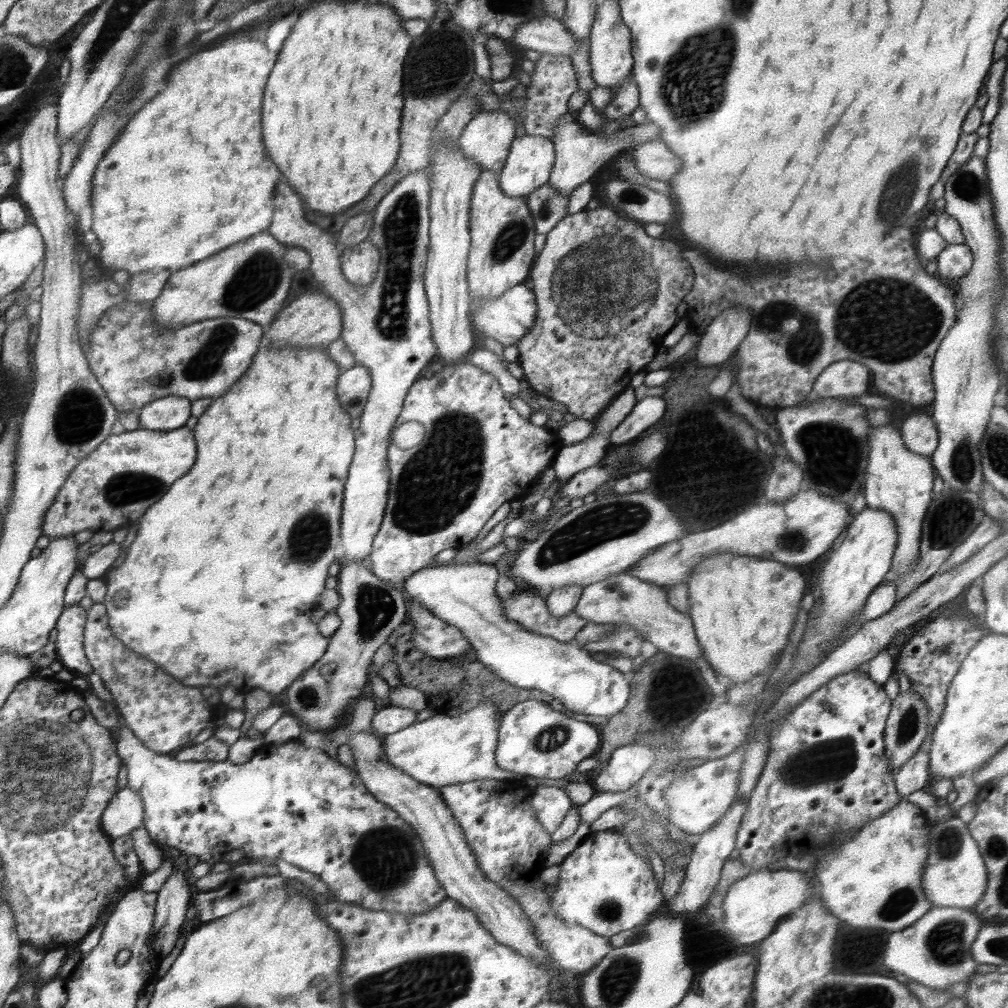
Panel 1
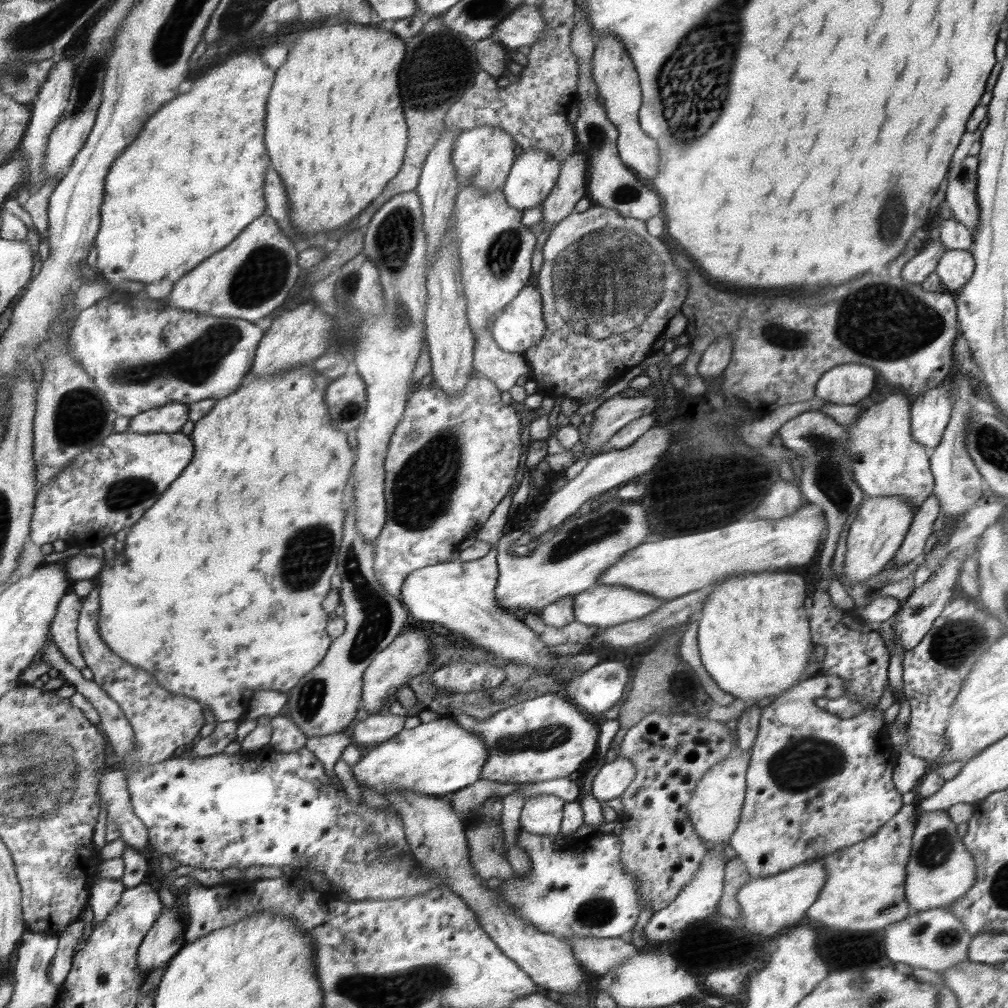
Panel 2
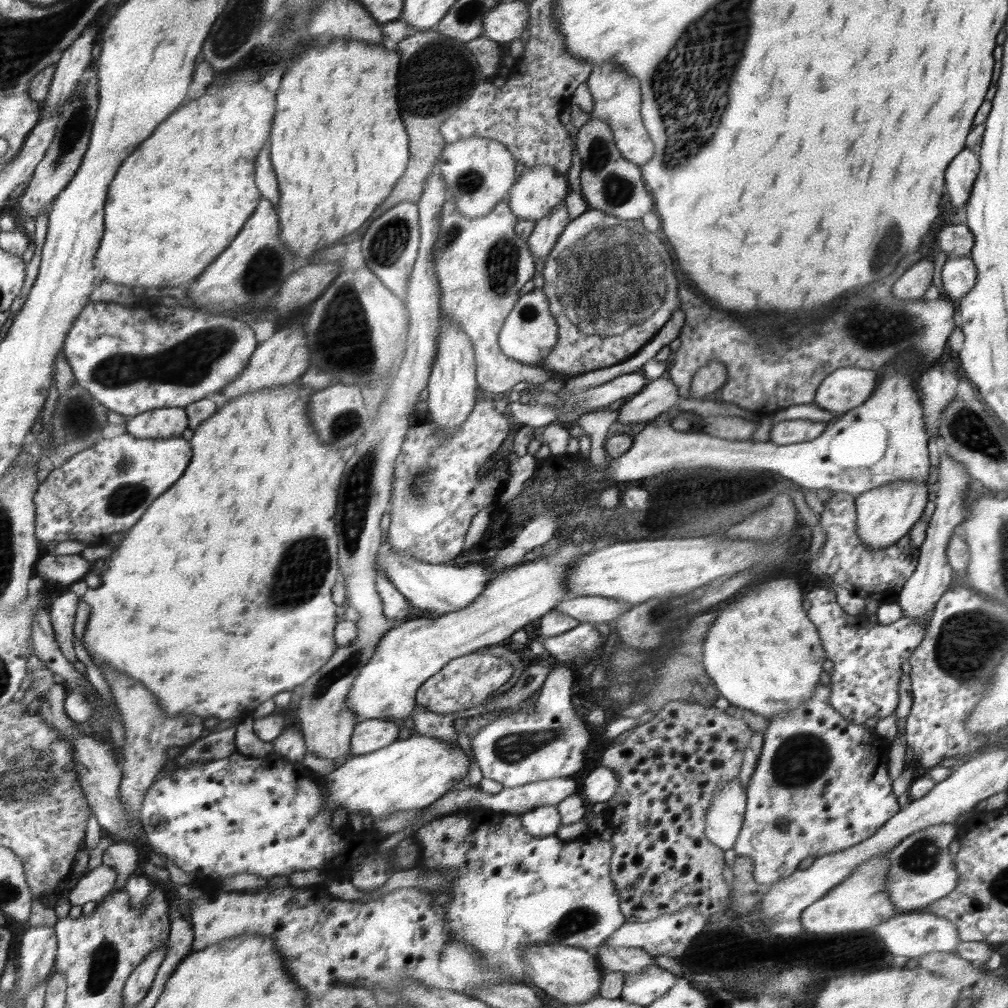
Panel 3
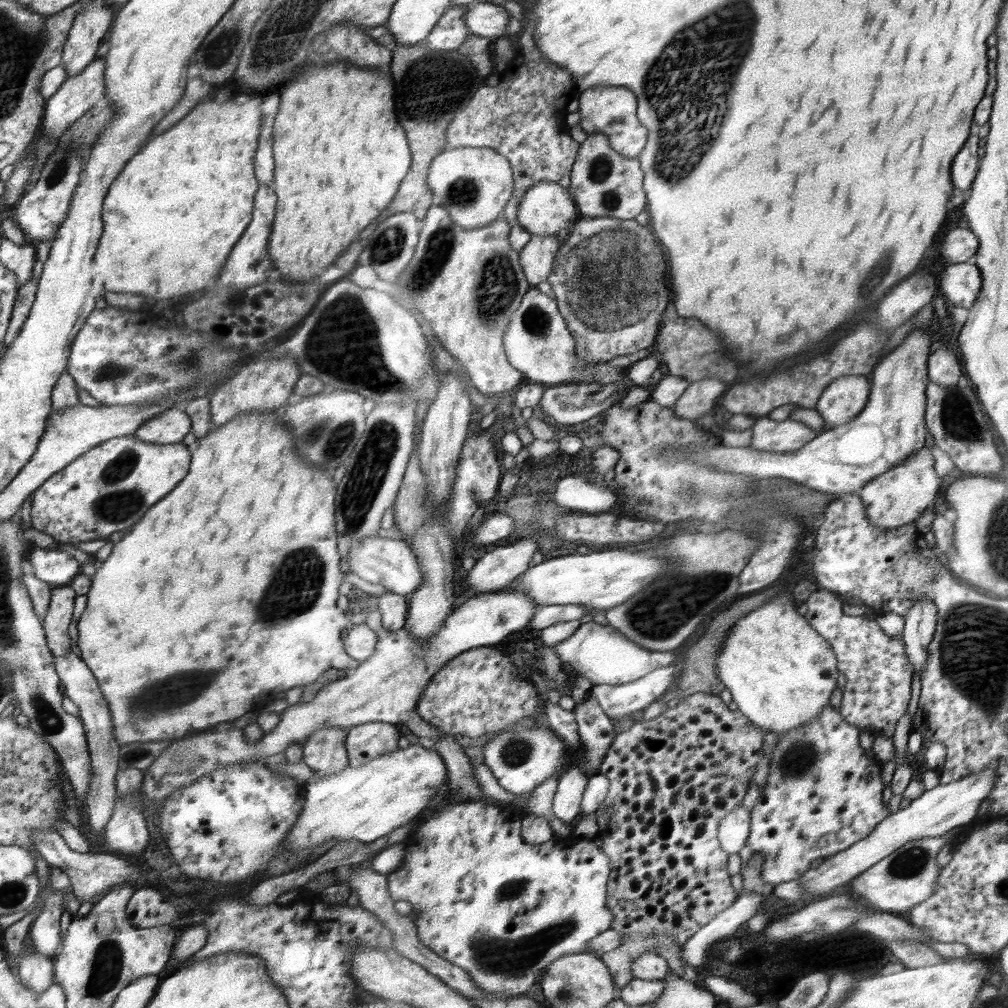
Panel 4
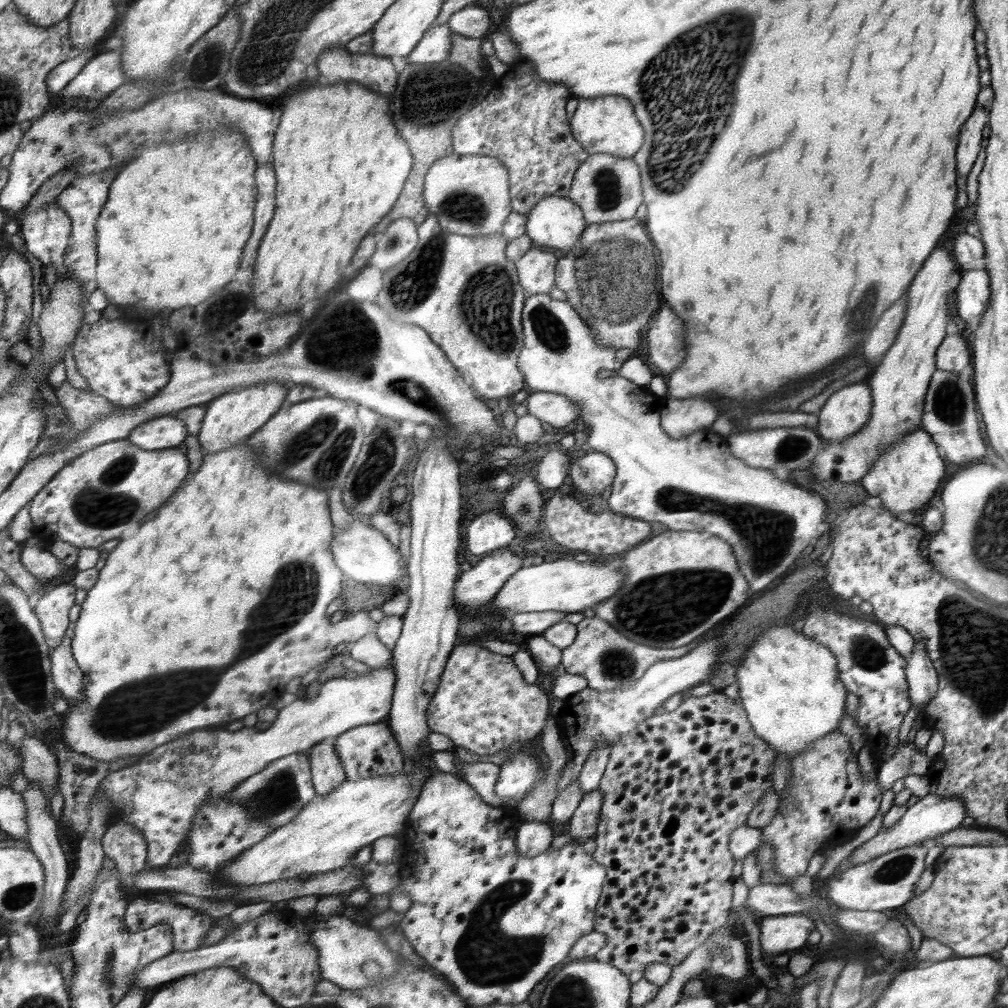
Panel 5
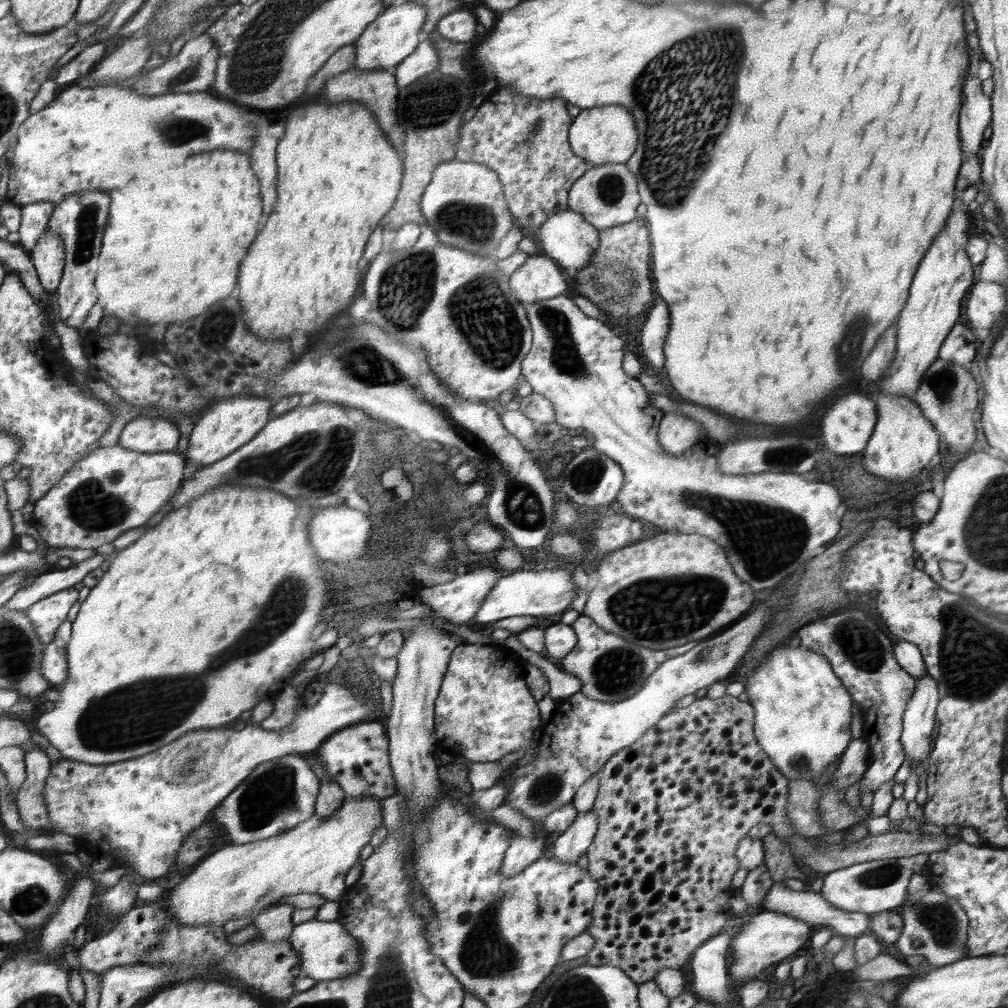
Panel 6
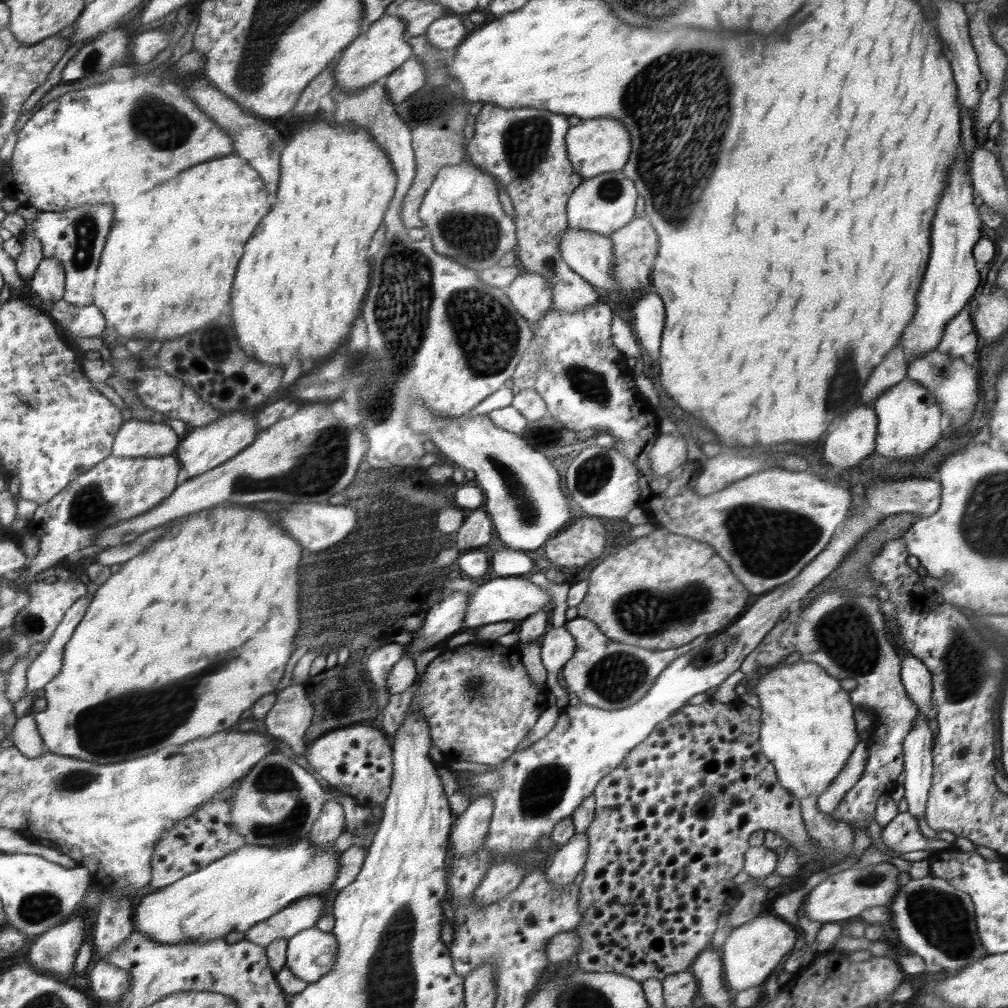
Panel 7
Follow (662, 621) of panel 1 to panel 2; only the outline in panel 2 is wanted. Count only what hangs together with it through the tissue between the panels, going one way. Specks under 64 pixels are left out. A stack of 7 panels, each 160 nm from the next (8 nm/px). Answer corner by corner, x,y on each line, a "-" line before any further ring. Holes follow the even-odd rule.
598,584
575,594
575,620
595,627
614,626
644,618
662,606
664,600
621,584

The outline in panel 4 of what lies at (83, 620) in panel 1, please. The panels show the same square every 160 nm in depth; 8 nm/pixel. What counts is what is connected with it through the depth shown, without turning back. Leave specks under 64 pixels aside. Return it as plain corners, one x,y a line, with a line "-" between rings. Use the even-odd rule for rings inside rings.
68,584
51,590
50,606
43,621
44,628
47,629
48,644
57,657
72,653
68,626
72,622
72,608
75,608
74,598
78,598
78,593

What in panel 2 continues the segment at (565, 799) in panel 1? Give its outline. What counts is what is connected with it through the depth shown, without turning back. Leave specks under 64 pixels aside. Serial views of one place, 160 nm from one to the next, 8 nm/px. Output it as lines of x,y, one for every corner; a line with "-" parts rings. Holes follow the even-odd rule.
539,794
526,800
520,814
522,830
541,835
554,836
560,833
565,800
555,794

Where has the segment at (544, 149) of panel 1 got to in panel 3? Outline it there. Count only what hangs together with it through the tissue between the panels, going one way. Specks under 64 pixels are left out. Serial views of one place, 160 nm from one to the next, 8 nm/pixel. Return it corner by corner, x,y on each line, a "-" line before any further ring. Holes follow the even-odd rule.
550,164
522,168
520,178
509,193
511,211
521,220
538,222
551,215
570,192
567,175

